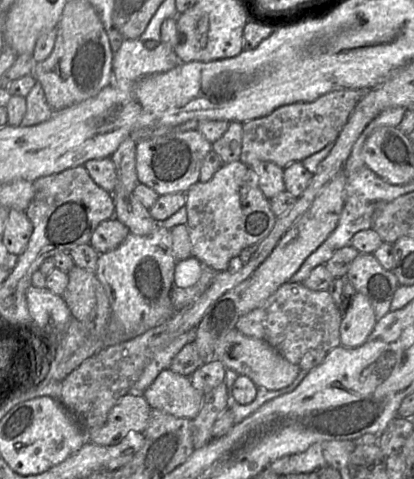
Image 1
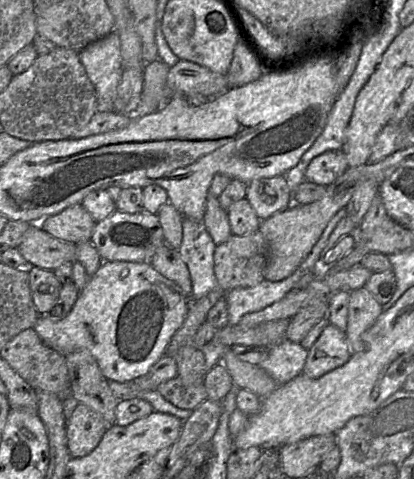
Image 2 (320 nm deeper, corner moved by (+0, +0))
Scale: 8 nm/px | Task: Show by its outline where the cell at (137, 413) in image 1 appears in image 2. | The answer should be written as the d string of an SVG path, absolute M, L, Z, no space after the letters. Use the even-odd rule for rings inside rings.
M78 403L66 421L67 445L71 457L79 458L91 453L107 429L94 410Z

